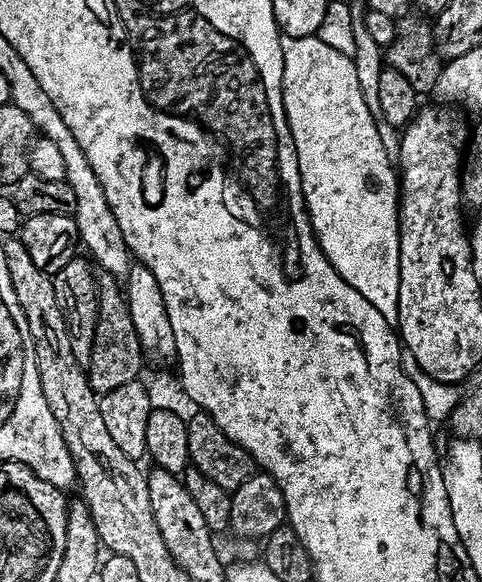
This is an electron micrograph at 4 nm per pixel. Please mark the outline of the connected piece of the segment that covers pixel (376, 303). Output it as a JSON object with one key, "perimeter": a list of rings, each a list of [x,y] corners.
{"perimeter":[[[281,36],[282,43],[282,103],[286,111],[286,119],[290,127],[290,135],[294,139],[294,147],[298,151],[298,171],[300,172],[300,186],[302,187],[304,205],[307,207],[308,217],[311,219],[312,230],[315,231],[316,241],[320,249],[330,259],[331,265],[356,291],[381,312],[382,317],[391,325],[400,322],[398,311],[398,288],[401,282],[400,273],[400,226],[399,226],[399,178],[389,156],[378,135],[377,118],[366,107],[366,99],[362,99],[362,87],[358,87],[358,71],[354,71],[352,58],[342,55],[342,51],[334,51],[327,43],[322,43],[318,36],[287,37]]]}

